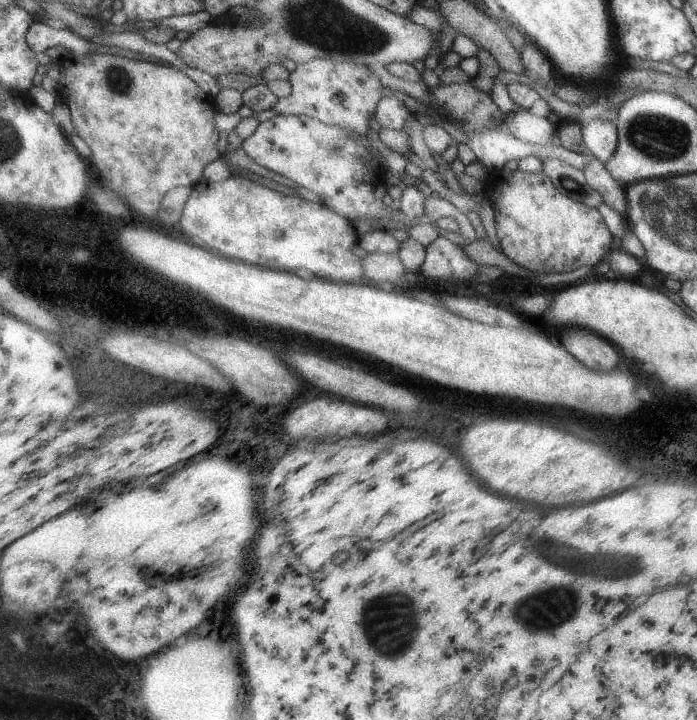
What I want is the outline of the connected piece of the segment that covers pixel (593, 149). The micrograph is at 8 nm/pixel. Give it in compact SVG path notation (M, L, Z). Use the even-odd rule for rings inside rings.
M592 120L583 125L583 140L588 151L605 165L618 148L618 130L610 120Z

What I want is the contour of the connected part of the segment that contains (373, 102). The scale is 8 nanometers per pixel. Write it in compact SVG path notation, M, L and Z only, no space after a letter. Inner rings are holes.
M314 58L306 64L298 64L298 69L292 72L294 93L289 98L281 99L274 110L278 115L307 115L333 126L346 126L356 130L362 136L372 136L372 116L380 102L384 100L385 92L380 78L374 76L370 66L358 65L350 61L327 60Z

